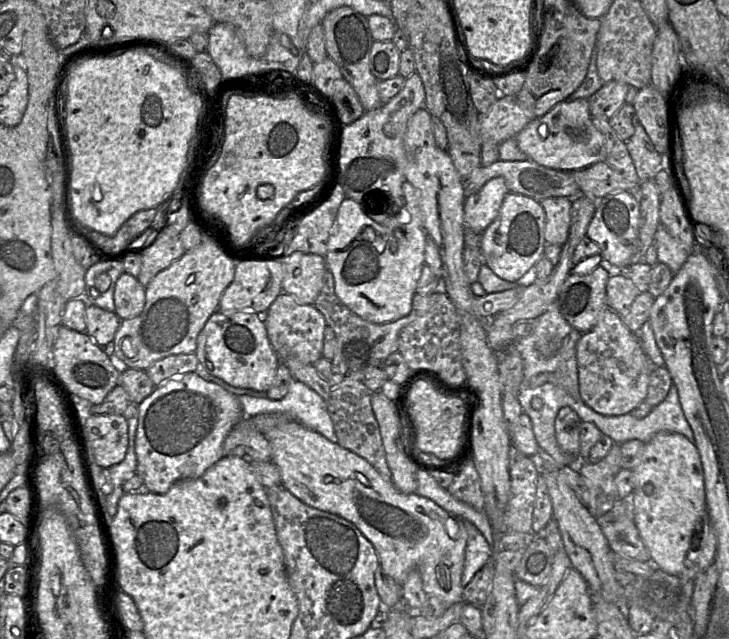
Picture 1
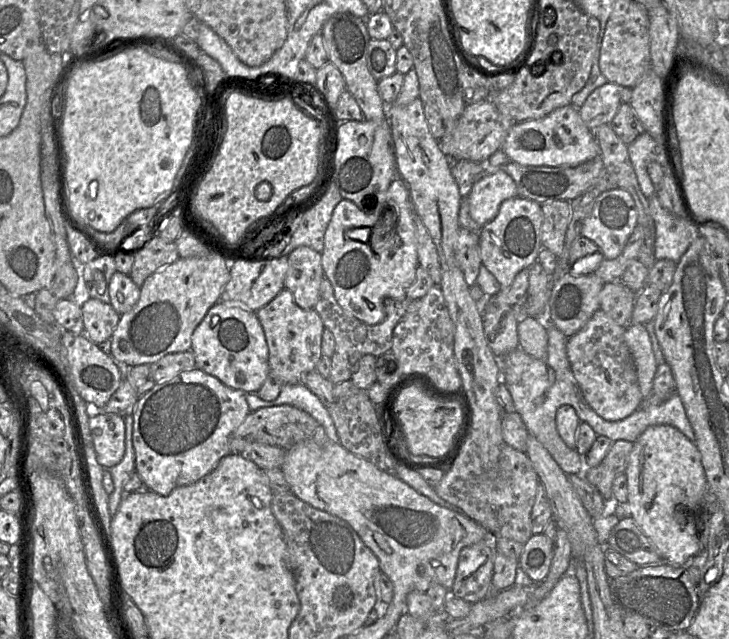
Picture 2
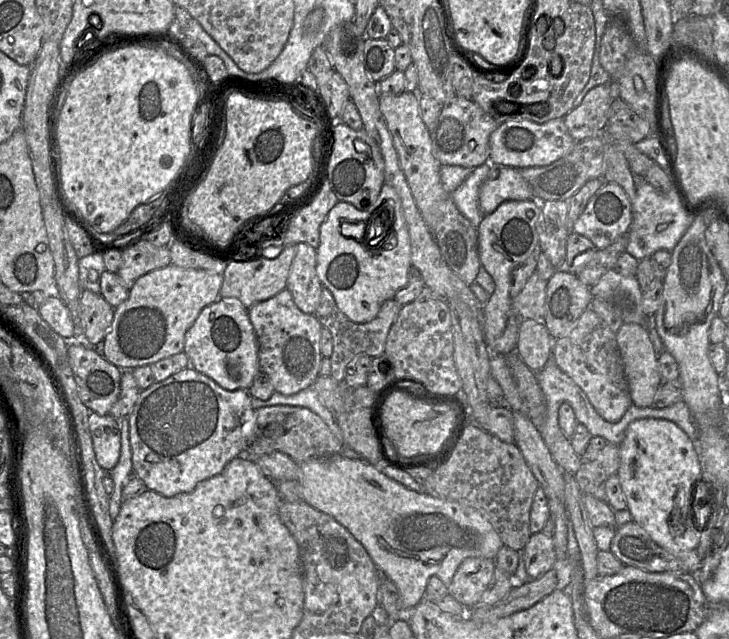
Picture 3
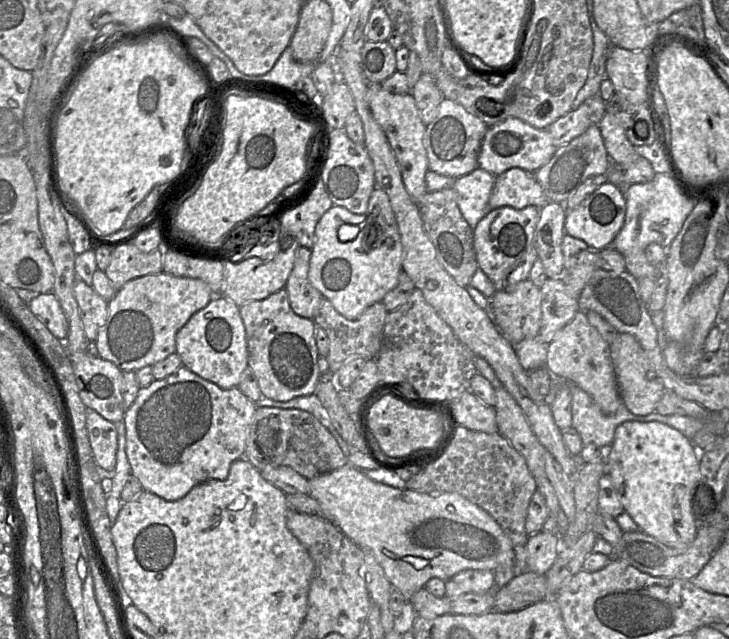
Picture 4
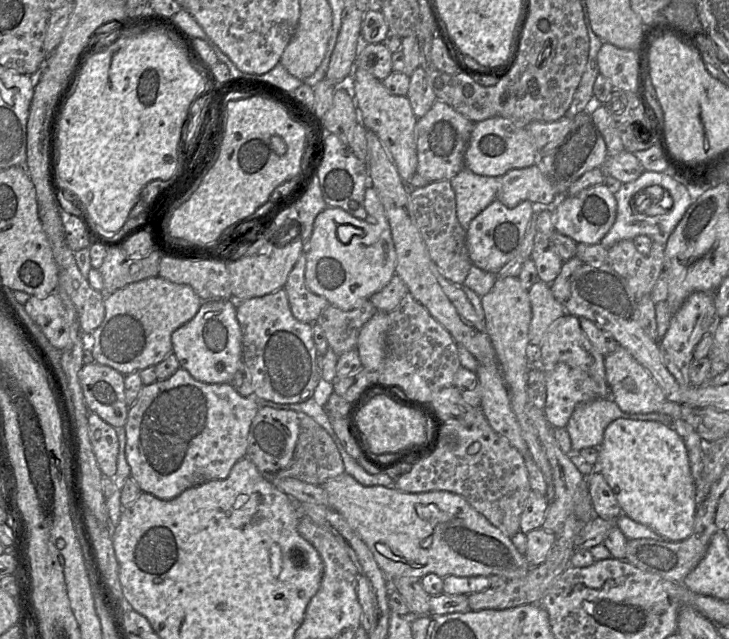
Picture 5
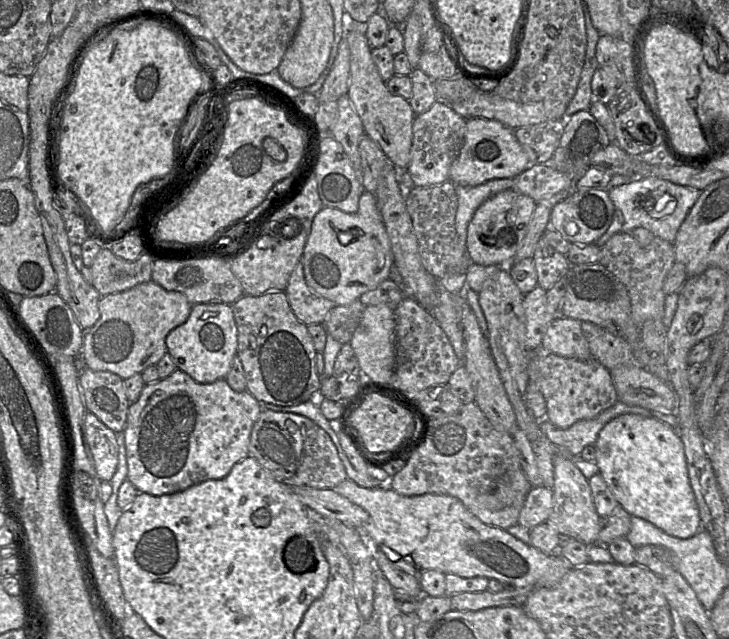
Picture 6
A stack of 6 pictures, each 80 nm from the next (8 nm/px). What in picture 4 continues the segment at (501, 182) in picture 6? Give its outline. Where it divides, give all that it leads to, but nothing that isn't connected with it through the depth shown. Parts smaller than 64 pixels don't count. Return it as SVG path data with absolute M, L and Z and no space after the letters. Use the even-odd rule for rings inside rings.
M482 169L457 178L452 184L454 199L461 214L474 230L479 221L492 209L489 199L496 176Z

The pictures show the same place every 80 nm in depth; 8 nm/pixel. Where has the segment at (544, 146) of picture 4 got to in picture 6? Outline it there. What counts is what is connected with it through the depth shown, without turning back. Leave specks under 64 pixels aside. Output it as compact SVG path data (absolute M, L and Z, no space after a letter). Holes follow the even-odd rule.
M470 118L466 121L463 146L451 165L449 181L463 186L477 186L492 179L515 178L530 166L529 158L514 130L499 121Z

